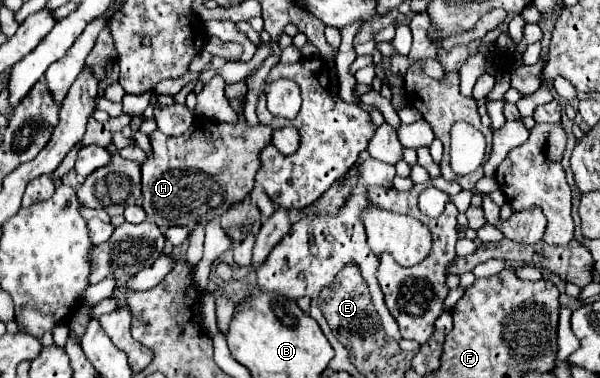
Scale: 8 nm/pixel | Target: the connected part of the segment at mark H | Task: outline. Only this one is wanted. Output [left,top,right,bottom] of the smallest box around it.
[142,100,272,232]

